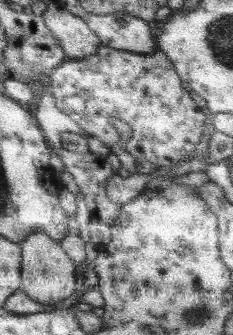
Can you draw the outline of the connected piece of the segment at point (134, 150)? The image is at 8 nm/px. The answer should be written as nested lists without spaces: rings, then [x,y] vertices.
[[[104,45],[95,56],[69,59],[54,68],[48,81],[60,102],[69,96],[91,94],[88,110],[92,121],[87,131],[110,149],[121,146],[119,140],[122,139],[111,119],[121,119],[131,125],[134,136],[124,142],[123,148],[136,160],[155,163],[162,168],[175,166],[182,160],[194,158],[203,140],[207,114],[193,100],[190,88],[183,86],[184,80],[176,64],[163,50],[145,54]]]

